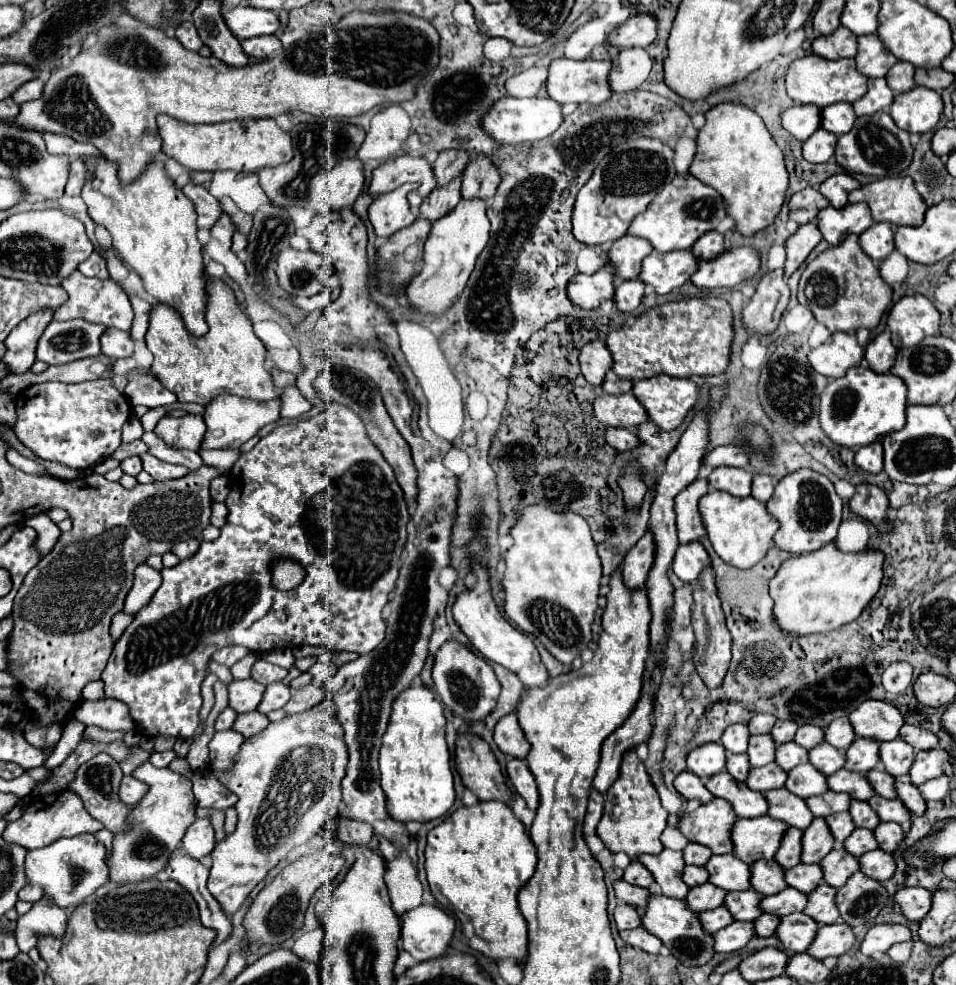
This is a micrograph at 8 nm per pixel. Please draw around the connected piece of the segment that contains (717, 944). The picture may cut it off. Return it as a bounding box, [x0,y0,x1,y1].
[713,921,753,953]

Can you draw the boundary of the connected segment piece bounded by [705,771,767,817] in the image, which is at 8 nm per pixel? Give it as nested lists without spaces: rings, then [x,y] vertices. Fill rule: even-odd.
[[[727,771],[709,777],[705,787],[715,795],[731,803],[737,817],[761,817],[767,813],[767,801],[761,793],[745,787],[745,783],[735,781]]]

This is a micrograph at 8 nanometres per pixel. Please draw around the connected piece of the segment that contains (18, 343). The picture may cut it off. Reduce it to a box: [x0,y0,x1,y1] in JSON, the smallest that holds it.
[1,313,53,373]

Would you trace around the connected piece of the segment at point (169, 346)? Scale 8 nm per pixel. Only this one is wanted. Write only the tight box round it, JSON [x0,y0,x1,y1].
[145,279,281,405]

